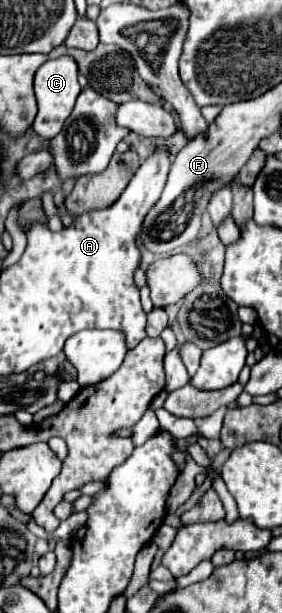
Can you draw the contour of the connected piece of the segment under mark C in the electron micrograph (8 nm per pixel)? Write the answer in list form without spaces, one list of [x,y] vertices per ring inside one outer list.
[[[62,55],[58,59],[50,59],[46,61],[34,77],[34,93],[38,99],[38,115],[34,119],[34,133],[46,141],[50,141],[52,137],[56,137],[62,131],[64,121],[68,119],[68,115],[72,113],[72,107],[76,103],[76,97],[80,95],[80,83],[78,83],[78,65],[74,61],[74,57],[70,55]]]

